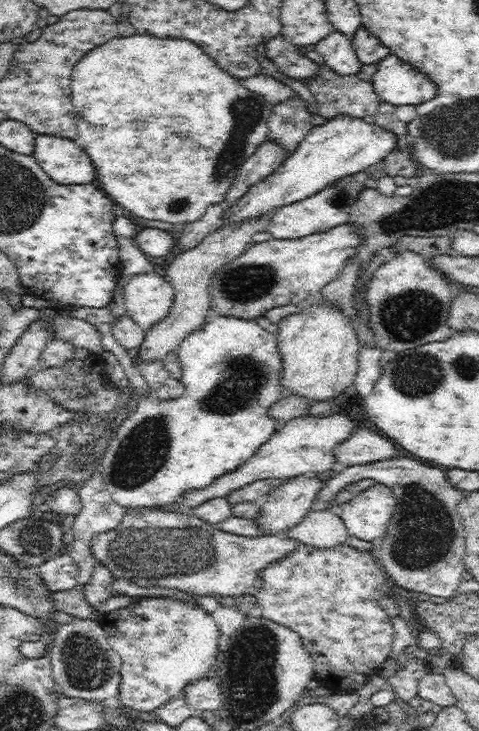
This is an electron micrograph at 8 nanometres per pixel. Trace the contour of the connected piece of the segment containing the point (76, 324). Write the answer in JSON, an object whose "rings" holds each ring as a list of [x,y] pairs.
{"rings":[[[52,316],[49,319],[54,338],[70,342],[75,348],[86,348],[89,354],[102,354],[104,351],[98,327],[92,323],[71,316]]]}

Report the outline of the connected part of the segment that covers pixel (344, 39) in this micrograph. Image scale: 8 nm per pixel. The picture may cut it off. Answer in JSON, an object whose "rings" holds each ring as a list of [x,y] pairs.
{"rings":[[[336,30],[318,42],[315,50],[322,55],[324,62],[340,75],[356,74],[362,66],[352,37]]]}

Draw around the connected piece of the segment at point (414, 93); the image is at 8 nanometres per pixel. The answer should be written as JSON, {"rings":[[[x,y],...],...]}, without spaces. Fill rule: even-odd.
{"rings":[[[390,53],[376,64],[371,83],[381,101],[394,106],[419,105],[437,93],[437,86],[423,72],[394,54]]]}

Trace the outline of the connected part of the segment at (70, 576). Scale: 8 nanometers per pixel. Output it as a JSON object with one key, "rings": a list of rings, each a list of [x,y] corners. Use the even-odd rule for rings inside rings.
{"rings":[[[65,552],[39,565],[39,571],[45,587],[51,592],[70,590],[78,585],[78,565]]]}

